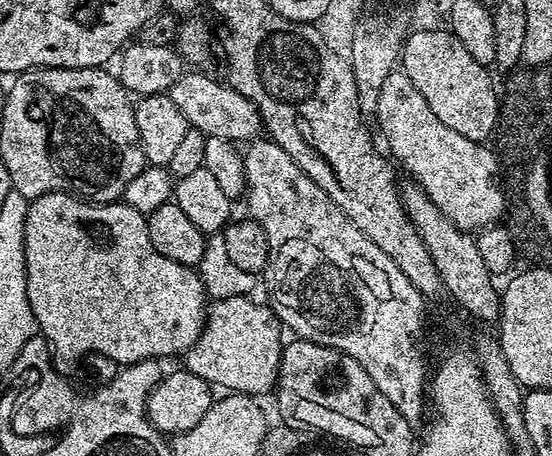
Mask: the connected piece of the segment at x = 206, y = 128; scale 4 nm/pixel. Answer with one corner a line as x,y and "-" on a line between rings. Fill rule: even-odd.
184,72
170,89
174,104
186,116
189,127
201,130
205,138
221,138
237,144
248,144
259,139
262,134
262,121
258,108
246,100
233,86
223,81
215,82
204,72

